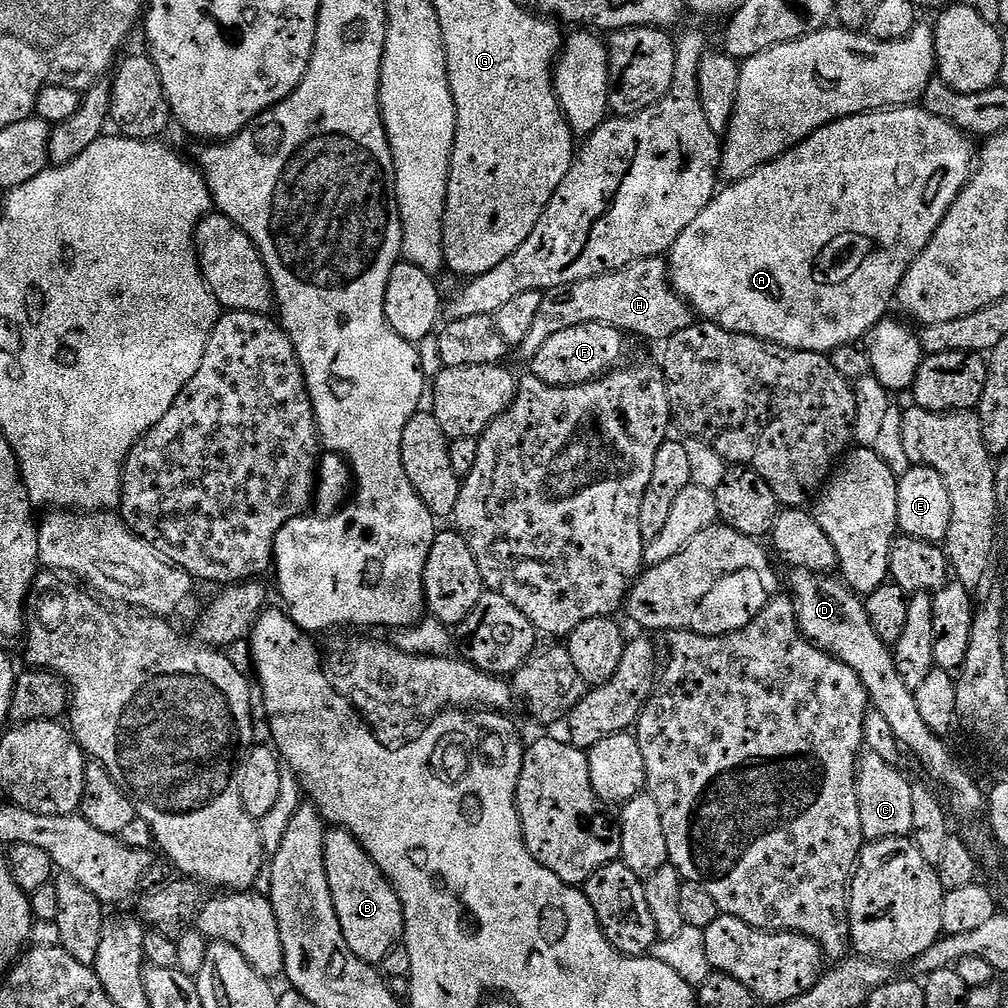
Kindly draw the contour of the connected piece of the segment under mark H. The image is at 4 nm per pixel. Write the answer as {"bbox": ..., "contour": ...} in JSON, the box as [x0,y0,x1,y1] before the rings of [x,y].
{"bbox":[518,256,694,358],"contour":[[[660,256],[635,260],[626,267],[600,276],[566,284],[562,288],[550,288],[539,301],[536,316],[529,333],[518,345],[518,352],[525,358],[536,356],[539,347],[556,338],[567,327],[582,326],[583,323],[605,324],[619,328],[625,334],[633,332],[648,340],[667,342],[694,322],[694,313],[672,289],[668,279],[667,263]]]}

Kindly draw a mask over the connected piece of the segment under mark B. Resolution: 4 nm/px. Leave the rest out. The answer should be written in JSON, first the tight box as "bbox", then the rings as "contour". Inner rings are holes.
{"bbox":[324,826,406,966],"contour":[[[332,826],[325,831],[324,861],[326,882],[330,882],[330,894],[334,898],[334,910],[338,914],[346,946],[354,950],[359,960],[379,966],[393,946],[401,943],[406,932],[402,904],[398,902],[396,891],[364,847],[345,828]]]}

